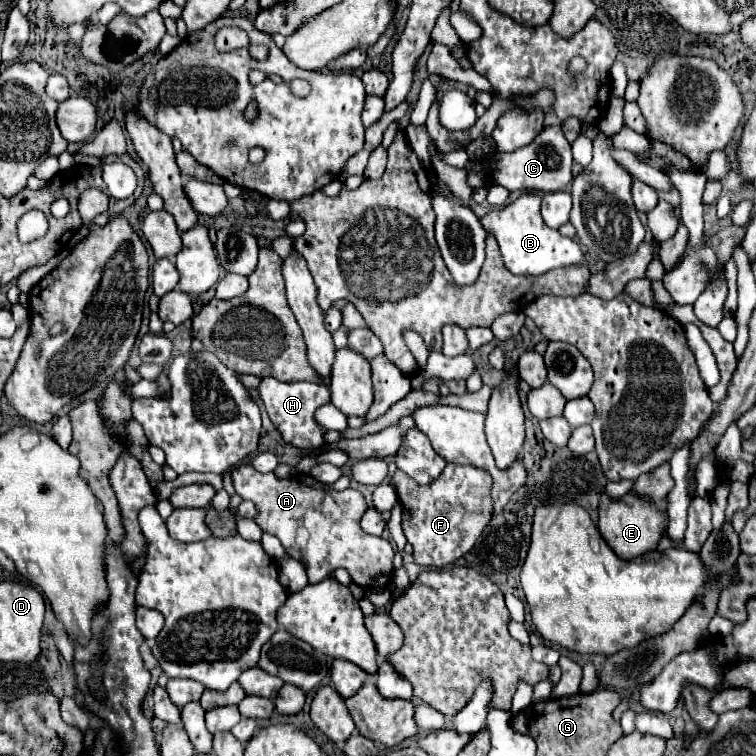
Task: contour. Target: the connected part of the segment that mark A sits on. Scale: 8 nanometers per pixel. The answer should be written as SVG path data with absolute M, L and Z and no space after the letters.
M240 466L238 470L234 470L232 480L234 480L236 492L244 500L252 500L256 504L256 508L260 512L256 516L256 524L264 532L274 534L282 542L282 546L286 548L288 556L292 556L304 564L306 574L308 574L308 582L320 582L320 580L328 578L336 568L346 568L352 582L364 590L388 588L390 578L392 578L392 570L394 570L394 566L392 566L394 550L392 550L388 540L384 540L380 536L370 536L360 528L362 514L368 510L366 498L360 490L346 488L342 492L336 492L330 484L316 482L308 474L298 474L294 478L280 480L274 474L262 474L258 470L254 470L252 466Z

